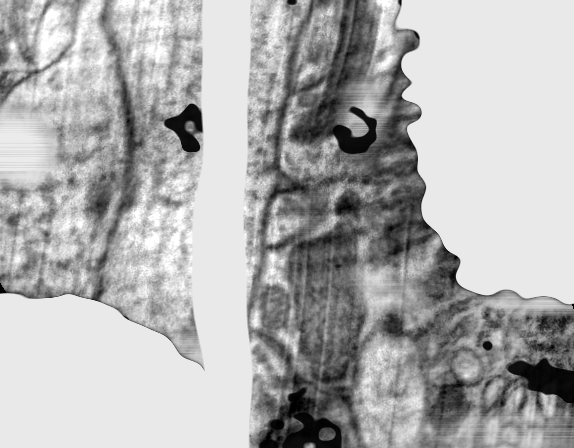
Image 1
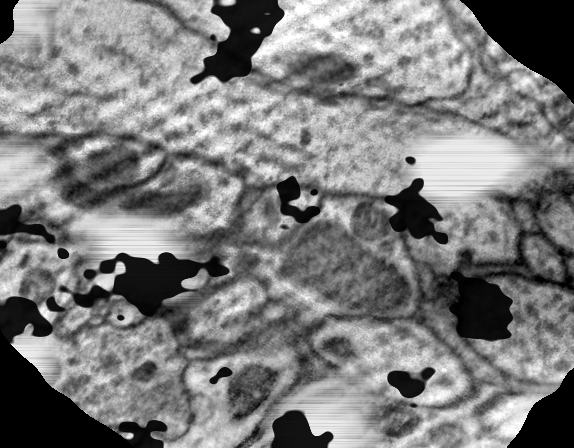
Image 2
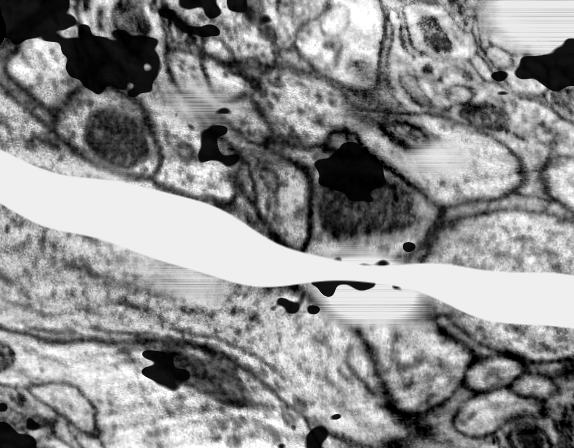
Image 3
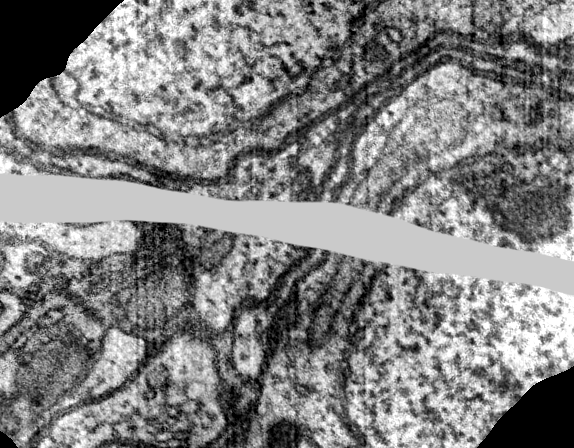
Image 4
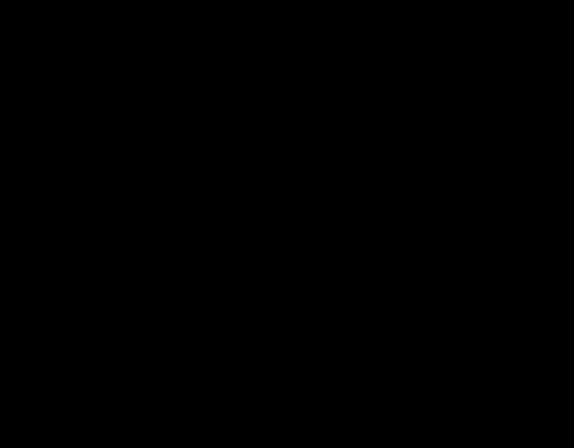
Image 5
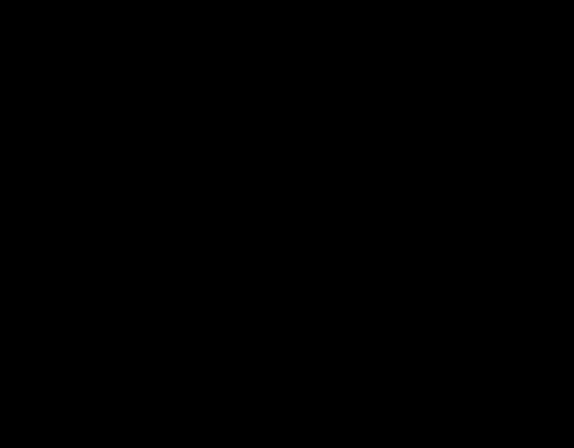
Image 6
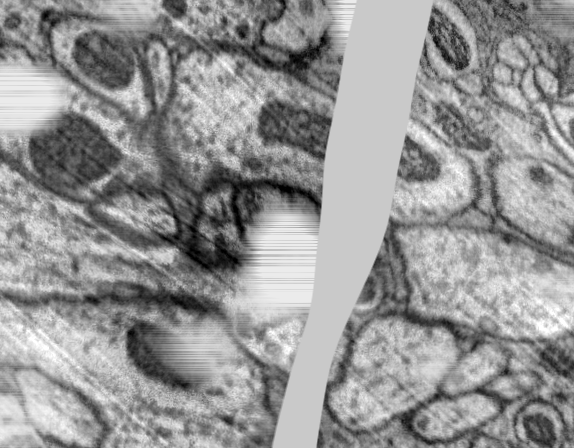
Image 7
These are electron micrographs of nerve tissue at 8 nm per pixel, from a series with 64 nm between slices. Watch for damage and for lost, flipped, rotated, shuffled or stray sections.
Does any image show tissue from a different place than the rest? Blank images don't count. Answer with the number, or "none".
4

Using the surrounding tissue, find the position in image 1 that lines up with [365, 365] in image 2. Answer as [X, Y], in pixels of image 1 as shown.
[402, 355]

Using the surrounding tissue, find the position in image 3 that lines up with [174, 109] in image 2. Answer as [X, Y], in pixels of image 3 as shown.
[121, 278]

